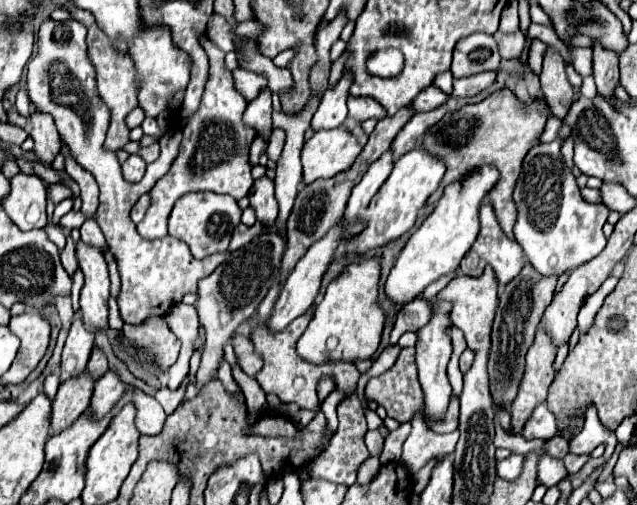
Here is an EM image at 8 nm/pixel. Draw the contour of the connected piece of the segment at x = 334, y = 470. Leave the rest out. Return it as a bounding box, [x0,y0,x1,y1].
[308,394,368,486]

